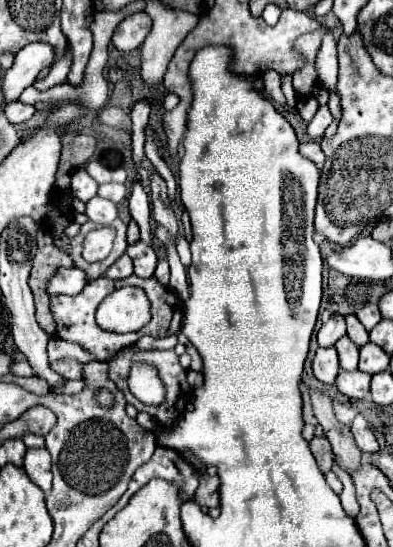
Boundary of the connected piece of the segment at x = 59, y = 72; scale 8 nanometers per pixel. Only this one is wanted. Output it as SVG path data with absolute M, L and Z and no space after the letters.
M66 45L64 57L60 57L60 59L54 63L54 67L50 67L50 73L48 73L42 81L34 81L34 87L36 87L38 91L46 91L46 89L50 89L50 87L54 87L54 85L66 83L70 65L72 65L72 53L70 53L70 45Z

